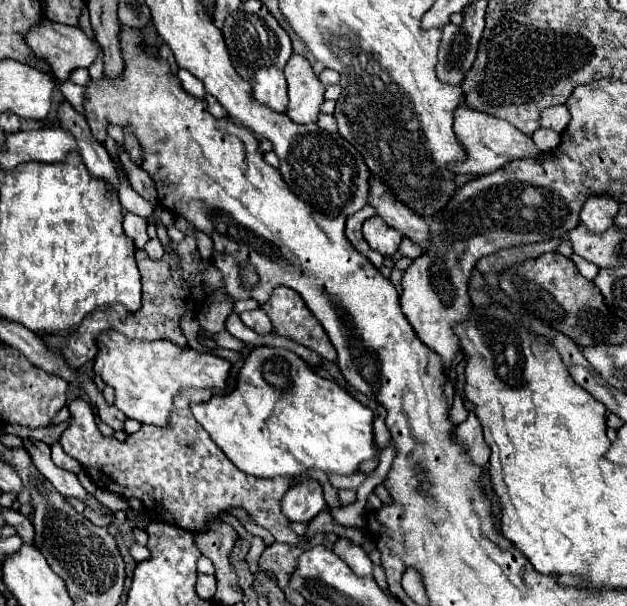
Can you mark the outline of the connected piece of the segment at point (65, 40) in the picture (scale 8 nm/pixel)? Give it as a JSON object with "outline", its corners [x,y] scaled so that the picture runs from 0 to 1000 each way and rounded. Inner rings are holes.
{"outline":[[[70,26],[57,41],[57,48],[51,48],[41,58],[41,68],[61,94],[67,91],[83,107],[83,117],[93,134],[105,134],[112,127],[112,117],[124,111],[144,111],[153,91],[159,87],[159,78],[153,74],[153,68],[147,68],[128,45],[108,45],[99,38],[86,38],[86,35],[77,35]]]}

